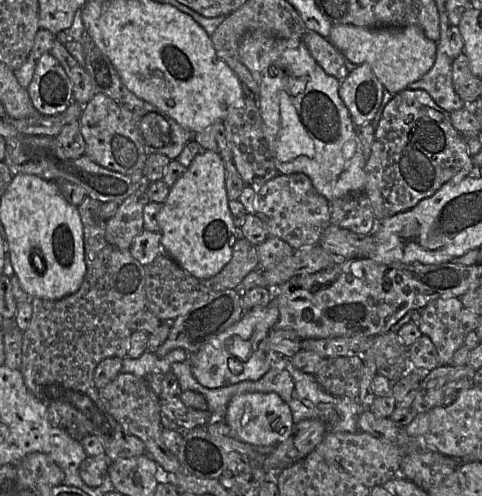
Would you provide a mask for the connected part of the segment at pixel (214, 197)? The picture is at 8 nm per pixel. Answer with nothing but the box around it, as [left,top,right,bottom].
[157,151,239,279]

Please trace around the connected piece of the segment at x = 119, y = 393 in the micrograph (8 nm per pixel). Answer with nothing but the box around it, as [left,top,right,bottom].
[99,373,183,474]

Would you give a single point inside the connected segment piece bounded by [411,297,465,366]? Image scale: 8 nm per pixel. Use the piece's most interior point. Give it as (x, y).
(440, 319)

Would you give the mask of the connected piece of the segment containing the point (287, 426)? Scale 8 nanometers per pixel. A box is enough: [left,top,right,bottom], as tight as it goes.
[224,392,294,446]

